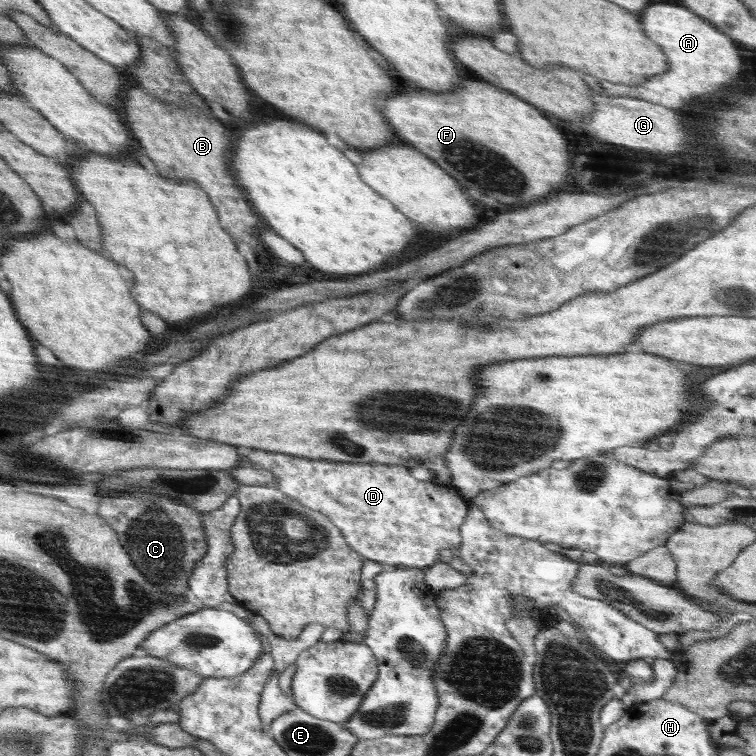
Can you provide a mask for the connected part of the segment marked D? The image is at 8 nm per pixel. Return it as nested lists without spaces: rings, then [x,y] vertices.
[[[239,448],[244,464],[260,466],[276,475],[270,485],[292,499],[302,502],[328,517],[344,535],[348,545],[365,559],[385,565],[406,566],[406,568],[425,569],[438,563],[440,550],[456,548],[461,543],[460,526],[468,516],[468,503],[462,496],[450,492],[442,485],[432,484],[432,480],[422,482],[408,474],[409,467],[386,464],[344,464],[330,460],[310,460],[291,454],[270,452],[260,449]]]

